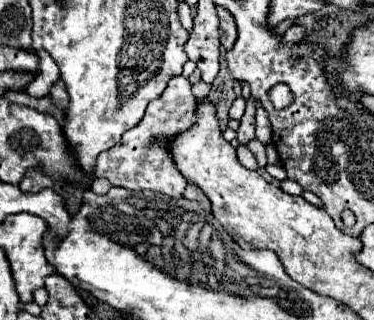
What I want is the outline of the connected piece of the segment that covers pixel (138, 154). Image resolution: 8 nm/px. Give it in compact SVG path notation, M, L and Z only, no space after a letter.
M179 75L177 79L169 81L163 95L149 103L145 117L137 123L137 127L129 129L129 133L125 133L121 143L117 143L113 149L99 155L95 177L105 177L115 187L141 189L141 191L149 189L165 193L169 197L181 197L187 187L187 181L177 171L177 165L169 153L169 141L179 133L191 129L191 125L195 123L195 109L197 99L191 93L189 79Z

